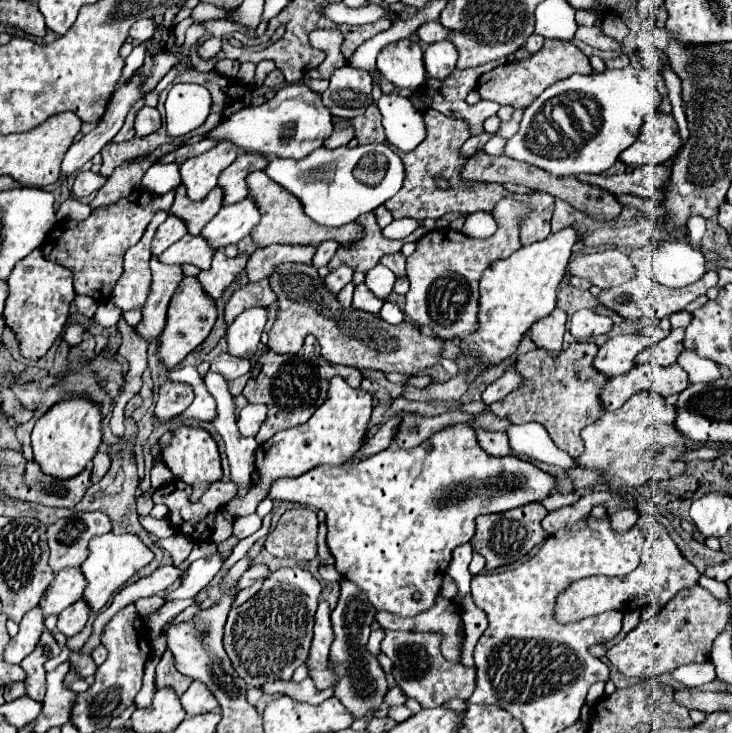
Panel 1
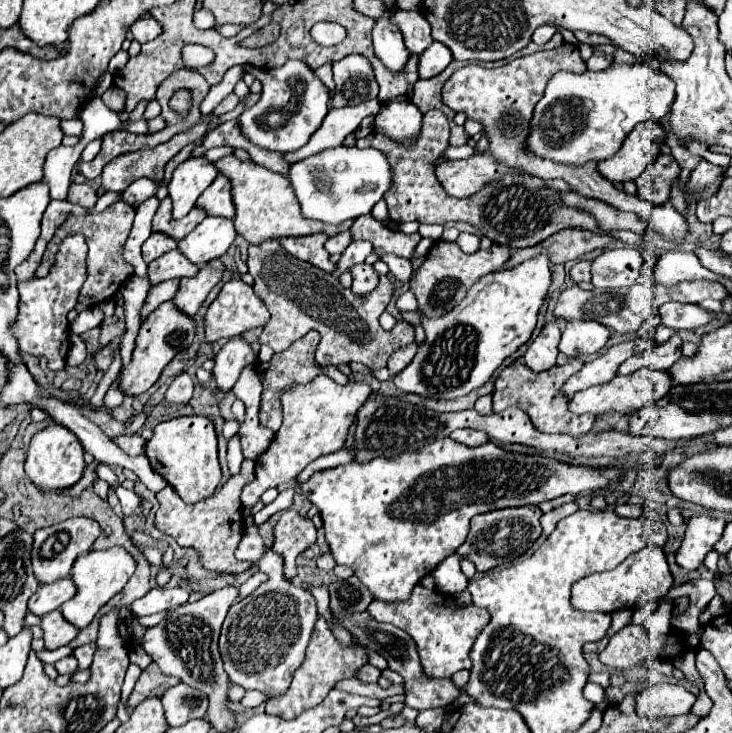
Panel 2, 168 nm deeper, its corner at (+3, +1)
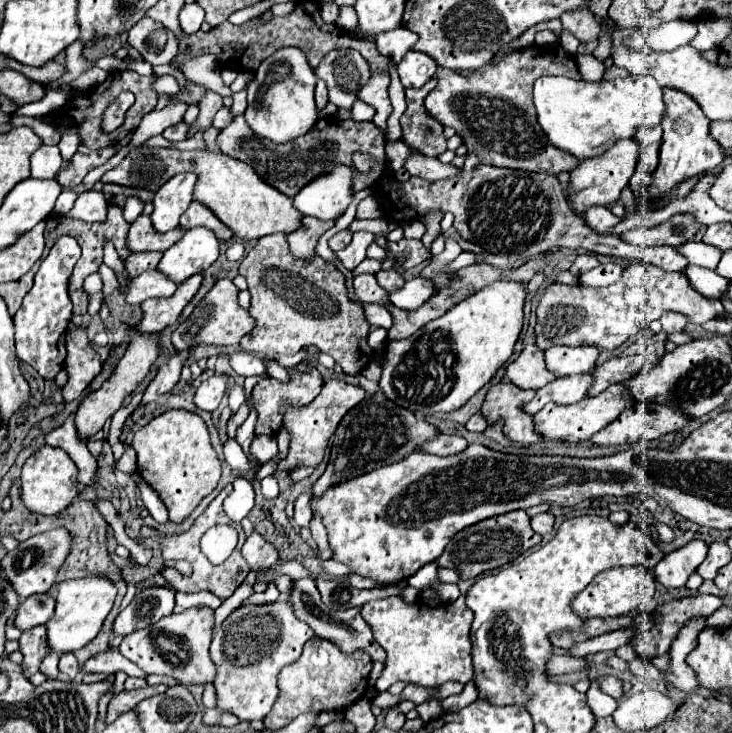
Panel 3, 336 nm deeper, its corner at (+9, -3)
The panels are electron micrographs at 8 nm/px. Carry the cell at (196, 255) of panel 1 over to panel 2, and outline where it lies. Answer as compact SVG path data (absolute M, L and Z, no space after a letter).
M177 249L165 253L163 257L155 259L149 263L147 275L151 285L159 285L167 279L183 279L183 277L195 277L197 275L197 265L189 265L189 261L185 261L185 257L181 257L181 253L177 253Z

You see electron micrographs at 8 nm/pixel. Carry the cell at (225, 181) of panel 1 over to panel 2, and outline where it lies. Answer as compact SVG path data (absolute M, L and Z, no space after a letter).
M217 177L197 199L195 207L201 207L207 215L213 217L225 217L225 219L233 219L235 209L233 209L233 201L231 201L231 193L229 193L229 181L225 181L225 177Z

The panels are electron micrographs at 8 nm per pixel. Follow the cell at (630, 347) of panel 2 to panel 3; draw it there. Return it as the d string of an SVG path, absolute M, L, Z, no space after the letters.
M583 373L583 375L571 375L571 377L559 377L553 383L545 385L543 389L537 391L537 395L533 397L533 401L529 401L525 405L525 411L529 415L535 415L539 409L543 409L543 405L555 401L561 405L567 403L577 403L581 399L587 397L587 389L591 387L593 373Z

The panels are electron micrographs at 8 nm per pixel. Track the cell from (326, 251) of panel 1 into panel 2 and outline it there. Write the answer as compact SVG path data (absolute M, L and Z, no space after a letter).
M343 231L343 233L335 235L335 237L329 237L329 241L325 243L325 249L327 249L331 255L333 255L333 253L343 253L351 241L353 241L353 239L351 239L351 233L349 233L349 231Z

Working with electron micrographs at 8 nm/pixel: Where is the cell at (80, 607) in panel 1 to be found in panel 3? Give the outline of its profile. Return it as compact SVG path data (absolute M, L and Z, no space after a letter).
M37 625L35 629L29 629L21 635L19 639L21 645L21 653L23 653L23 671L27 677L31 677L33 673L39 671L41 661L51 653L51 649L47 649L47 627L45 625Z

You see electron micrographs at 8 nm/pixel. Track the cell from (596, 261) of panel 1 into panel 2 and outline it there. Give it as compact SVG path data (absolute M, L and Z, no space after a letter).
M633 247L603 251L593 259L591 283L593 287L601 289L633 285L633 281L639 277L639 267L641 267L641 255Z

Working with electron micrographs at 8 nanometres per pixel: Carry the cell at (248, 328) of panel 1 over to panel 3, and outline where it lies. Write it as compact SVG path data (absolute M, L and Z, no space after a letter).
M213 373L197 389L197 393L195 393L195 405L199 409L205 409L205 411L215 411L219 407L219 403L227 395L227 381L229 381L229 375L225 375L225 373Z

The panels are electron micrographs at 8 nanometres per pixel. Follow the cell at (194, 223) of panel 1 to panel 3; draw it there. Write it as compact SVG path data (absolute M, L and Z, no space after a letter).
M139 215L135 219L135 223L131 225L129 229L129 249L133 253L137 251L165 251L169 249L175 241L179 241L183 235L185 235L187 229L183 227L177 227L173 231L167 231L167 233L159 233L155 231L155 227L151 225L151 217L149 215Z

